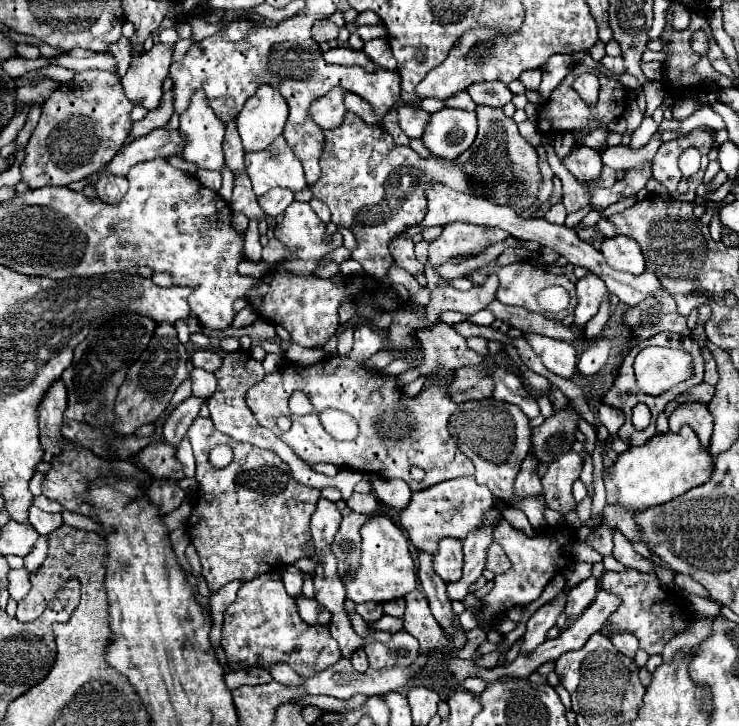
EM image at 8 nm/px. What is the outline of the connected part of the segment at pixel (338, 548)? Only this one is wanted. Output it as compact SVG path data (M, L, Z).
M349 513L341 519L339 531L335 535L335 543L331 543L331 551L337 557L339 563L339 575L343 571L355 571L359 567L359 555L361 555L361 535L359 529L367 521L367 517L359 513Z

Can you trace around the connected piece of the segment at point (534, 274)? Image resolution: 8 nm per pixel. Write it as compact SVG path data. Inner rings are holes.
M495 261L475 273L469 275L469 279L475 285L483 285L487 275L495 273L499 275L499 291L497 291L497 299L505 305L523 305L531 311L539 311L539 303L537 303L537 293L541 291L541 287L551 287L551 285L571 285L575 287L571 281L567 281L565 275L555 275L549 273L541 267L535 267L533 263L527 261L515 261L509 267L497 267Z

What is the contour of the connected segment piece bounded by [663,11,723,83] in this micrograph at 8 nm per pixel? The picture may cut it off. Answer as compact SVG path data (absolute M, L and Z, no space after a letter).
M691 11L691 25L685 31L679 31L679 33L671 31L669 23L663 31L671 39L671 43L665 47L665 51L671 53L669 61L665 61L665 76L668 81L673 81L673 83L700 83L700 78L693 73L693 65L699 61L699 53L695 53L691 49L691 35L697 29L703 29L707 33L707 39L709 39L707 57L709 57L709 61L723 57L723 51L719 49L717 41L711 35L711 27L709 27L707 19L699 11Z

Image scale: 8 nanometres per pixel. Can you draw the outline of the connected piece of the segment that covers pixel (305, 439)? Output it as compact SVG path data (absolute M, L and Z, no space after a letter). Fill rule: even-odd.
M359 325L355 329L355 345L351 355L347 357L327 357L317 365L309 365L309 367L301 367L295 363L285 363L283 367L279 367L277 373L267 375L261 383L257 383L255 387L249 389L247 393L247 405L251 407L255 419L259 421L259 425L271 429L283 443L287 443L295 455L299 455L305 463L313 465L313 463L333 463L337 467L351 467L355 471L367 471L367 473L377 473L385 479L403 479L411 491L421 491L425 487L437 485L441 481L449 481L455 477L463 477L463 475L473 475L475 467L473 463L459 451L459 447L455 447L455 441L449 435L449 417L453 415L453 411L457 409L457 403L453 403L447 395L447 387L451 383L451 377L431 377L425 381L421 393L415 399L407 399L401 393L401 385L397 381L397 377L385 377L377 371L369 371L363 367L363 361L367 357L371 357L373 353L379 351L379 347L385 347L385 333L369 327L369 325ZM293 391L303 391L309 401L313 403L313 413L309 415L293 415L287 407L289 397L293 395ZM325 409L339 409L349 413L357 423L359 423L359 435L353 441L335 441L321 425L319 421L319 413ZM279 415L287 415L293 419L293 425L287 433L279 431L277 427L277 417ZM409 467L421 467L425 471L423 481L415 481L411 479Z

